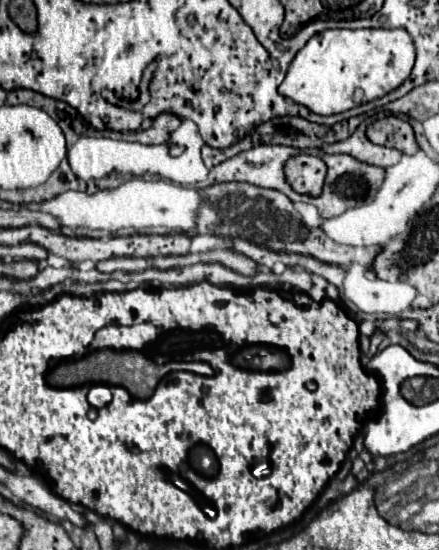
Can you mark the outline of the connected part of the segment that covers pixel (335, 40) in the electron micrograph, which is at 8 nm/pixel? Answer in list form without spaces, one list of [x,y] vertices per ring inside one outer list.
[[[402,28],[326,30],[312,36],[292,60],[278,94],[292,98],[314,114],[338,114],[396,90],[414,66],[414,42]]]

